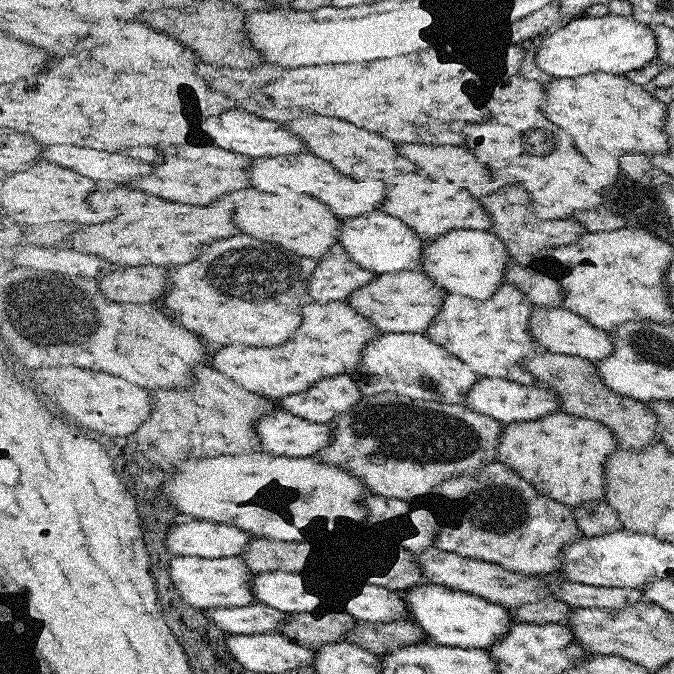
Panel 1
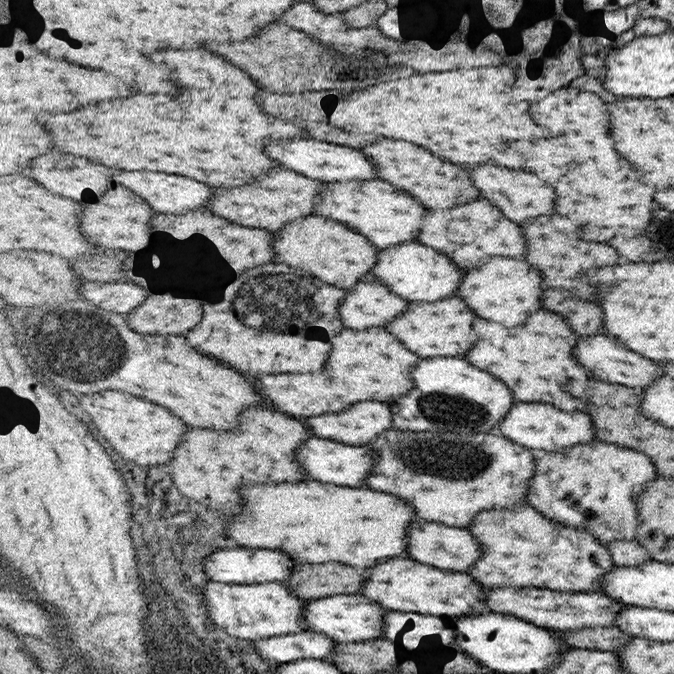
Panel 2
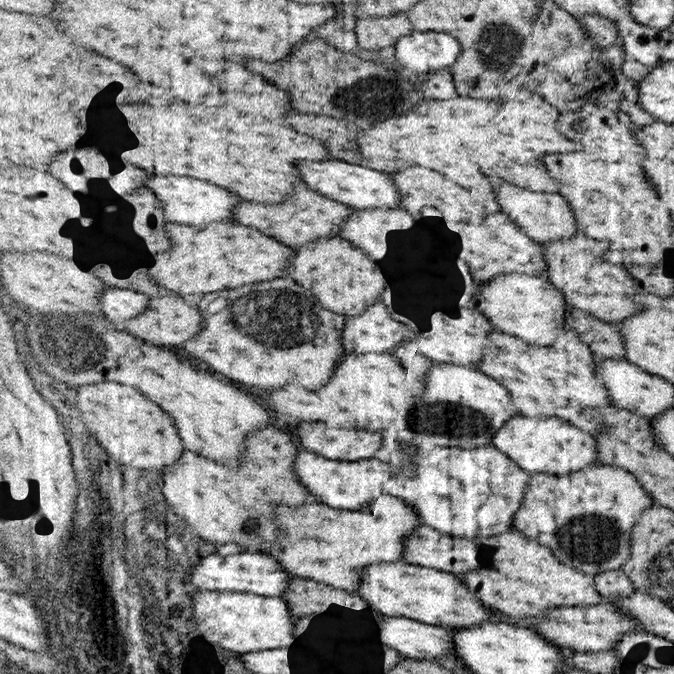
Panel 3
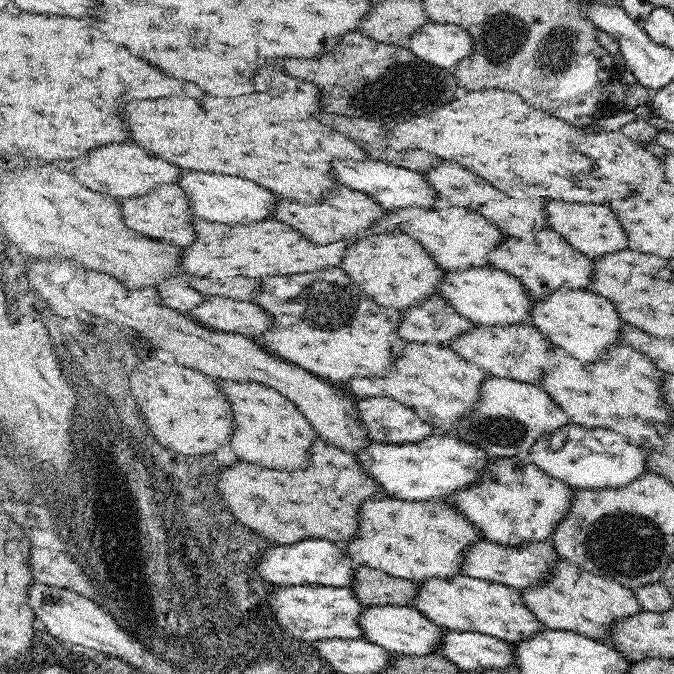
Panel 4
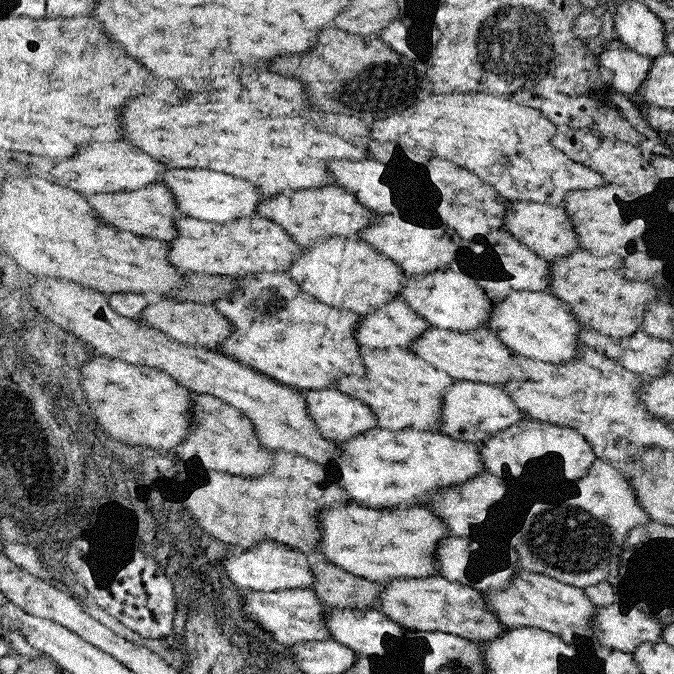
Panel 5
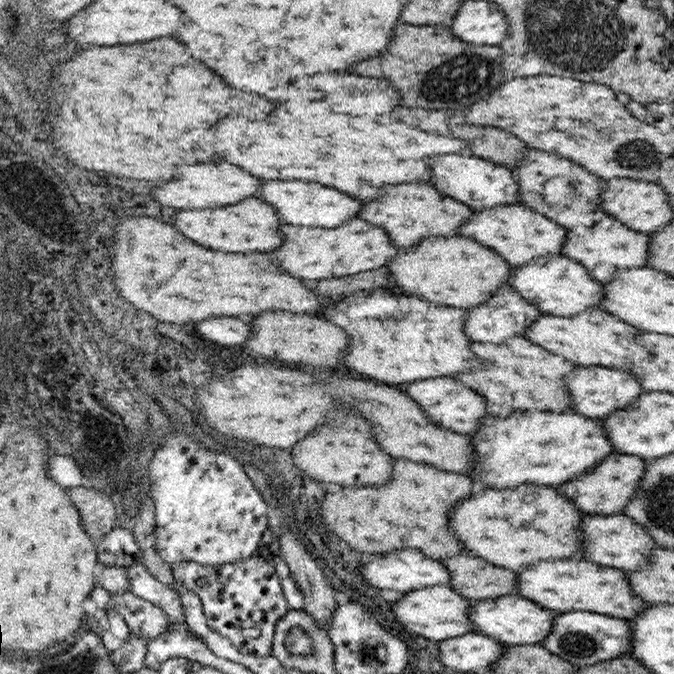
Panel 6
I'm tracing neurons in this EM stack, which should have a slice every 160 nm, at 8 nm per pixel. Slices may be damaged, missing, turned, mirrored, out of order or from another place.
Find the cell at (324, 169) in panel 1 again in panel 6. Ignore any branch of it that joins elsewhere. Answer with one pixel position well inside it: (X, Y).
(520, 234)

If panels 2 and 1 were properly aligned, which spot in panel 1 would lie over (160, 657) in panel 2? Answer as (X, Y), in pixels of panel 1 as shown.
(147, 630)

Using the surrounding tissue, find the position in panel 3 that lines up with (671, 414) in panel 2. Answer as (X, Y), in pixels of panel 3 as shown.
(648, 435)

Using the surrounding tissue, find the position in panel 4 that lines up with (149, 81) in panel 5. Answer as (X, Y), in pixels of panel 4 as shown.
(193, 89)

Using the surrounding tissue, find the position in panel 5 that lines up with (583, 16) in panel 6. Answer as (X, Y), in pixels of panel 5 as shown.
(534, 44)

